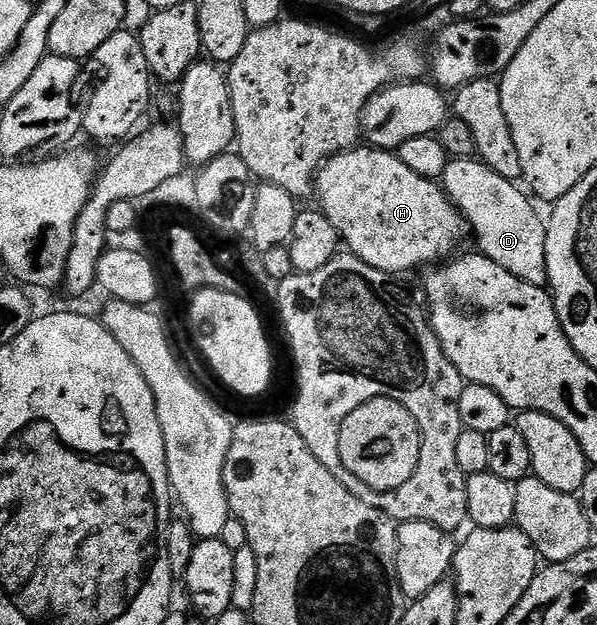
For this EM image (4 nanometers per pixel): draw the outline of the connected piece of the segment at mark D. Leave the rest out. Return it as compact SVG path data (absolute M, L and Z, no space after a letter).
M453 158L450 159L447 170L441 175L440 183L446 194L449 195L449 201L464 216L471 236L477 239L477 244L481 247L478 248L480 255L495 262L495 266L503 266L503 270L507 270L507 274L515 274L515 278L519 278L531 286L545 288L548 285L547 220L544 215L540 216L537 213L536 206L538 207L538 205L524 191L521 193L514 181L503 178L503 174L495 174L495 170L488 168L479 158L468 160Z

